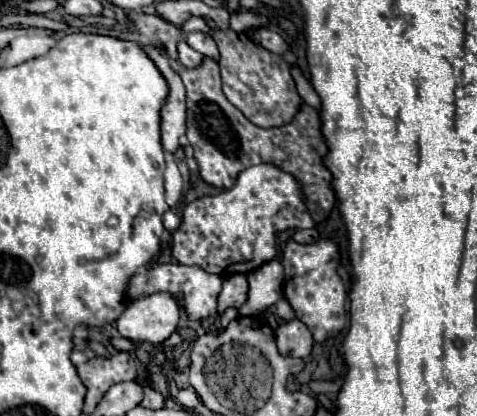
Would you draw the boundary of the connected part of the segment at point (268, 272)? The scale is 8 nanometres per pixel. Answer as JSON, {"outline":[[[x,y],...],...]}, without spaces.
{"outline":[[[278,260],[262,264],[258,270],[248,274],[250,292],[246,304],[238,310],[242,316],[262,316],[272,304],[282,298],[284,268]]]}

